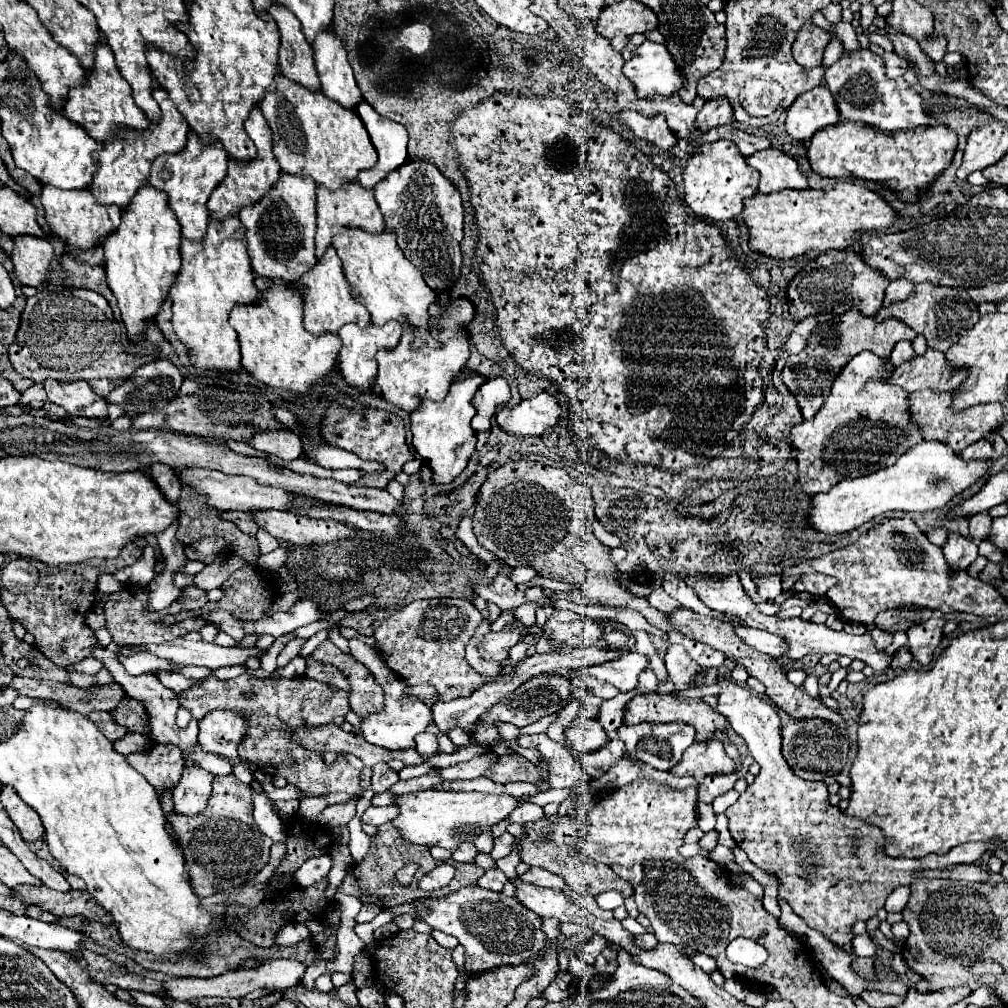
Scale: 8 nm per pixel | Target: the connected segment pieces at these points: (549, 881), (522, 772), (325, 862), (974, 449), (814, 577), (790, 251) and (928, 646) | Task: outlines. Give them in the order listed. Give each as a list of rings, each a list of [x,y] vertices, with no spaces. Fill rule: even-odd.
[[[531,867],[519,879],[525,883],[531,883],[531,885],[537,885],[537,887],[547,887],[547,889],[563,889],[565,887],[565,881],[559,875],[547,873],[545,869],[539,869],[539,867]]]
[[[503,755],[499,761],[487,771],[487,777],[495,783],[511,783],[511,781],[529,781],[535,783],[537,779],[545,779],[547,761],[543,759],[541,765],[533,765],[521,755]]]
[[[321,855],[321,857],[311,857],[309,861],[305,861],[297,873],[295,873],[295,879],[301,887],[309,887],[309,885],[315,885],[319,883],[321,879],[325,879],[325,875],[329,873],[329,869],[333,867],[333,861],[329,855]]]
[[[979,439],[977,443],[973,443],[967,449],[963,449],[961,455],[963,455],[963,459],[993,459],[995,457],[995,449],[993,449],[989,439]]]
[[[809,573],[809,575],[803,575],[795,583],[795,591],[797,593],[807,591],[813,597],[823,597],[835,585],[837,585],[837,579],[835,577],[829,577],[829,575],[823,575],[823,573]]]
[[[839,181],[827,189],[785,189],[779,193],[763,195],[755,193],[745,201],[743,223],[749,229],[749,249],[759,255],[803,255],[807,251],[845,249],[853,245],[853,237],[859,233],[889,227],[895,213],[885,199],[863,185],[851,181]]]
[[[931,617],[929,621],[911,627],[907,631],[909,635],[909,653],[913,655],[915,661],[919,661],[921,667],[929,667],[929,663],[933,661],[933,651],[937,649],[937,645],[941,643],[941,629],[943,629],[943,619],[941,617]]]

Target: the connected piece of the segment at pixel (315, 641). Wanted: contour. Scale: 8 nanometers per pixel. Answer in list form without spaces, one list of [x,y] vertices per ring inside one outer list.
[[[324,629],[310,637],[303,645],[299,655],[303,658],[310,657],[315,649],[328,638],[328,629]]]

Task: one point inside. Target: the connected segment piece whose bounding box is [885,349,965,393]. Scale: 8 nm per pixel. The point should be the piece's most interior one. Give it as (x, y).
(931, 371)

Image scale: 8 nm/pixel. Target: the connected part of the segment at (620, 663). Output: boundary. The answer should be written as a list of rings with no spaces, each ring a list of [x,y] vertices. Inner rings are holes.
[[[627,653],[615,661],[607,661],[593,667],[583,667],[585,675],[607,681],[619,691],[631,691],[637,685],[639,673],[649,665],[649,659],[639,653]]]

